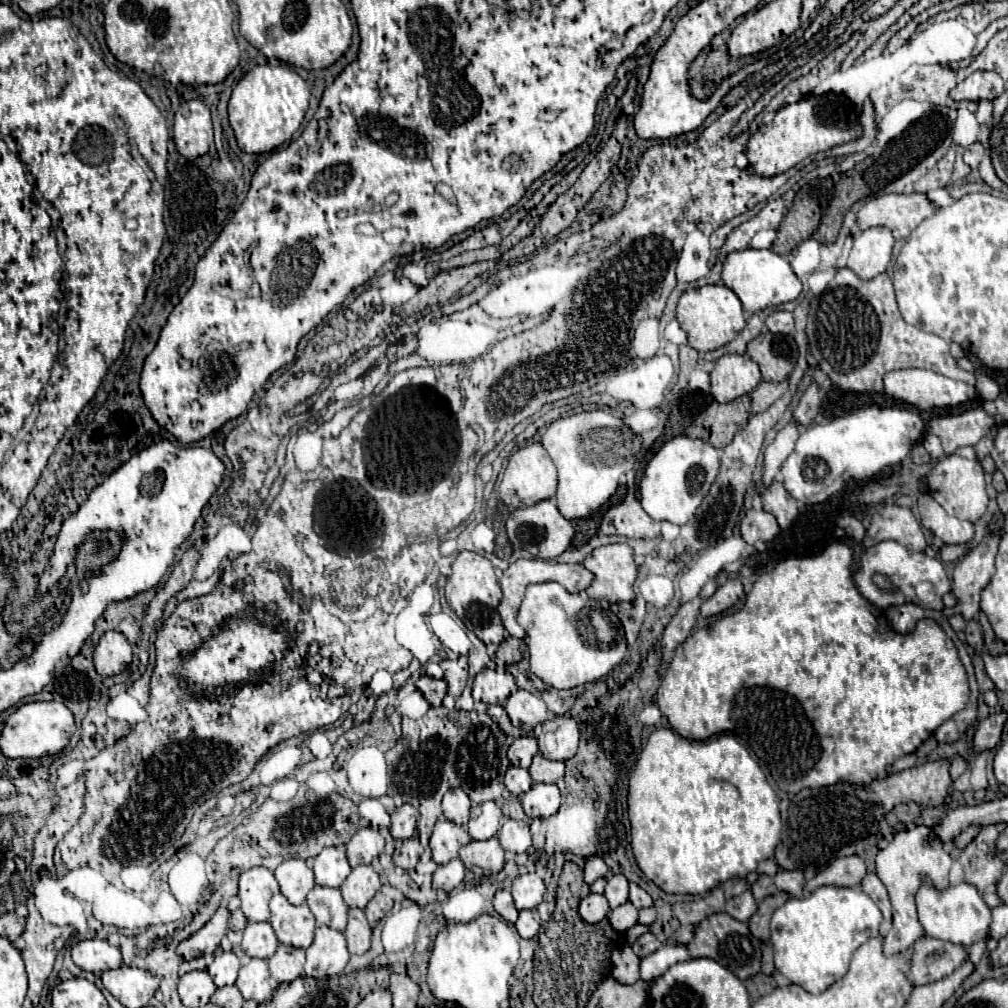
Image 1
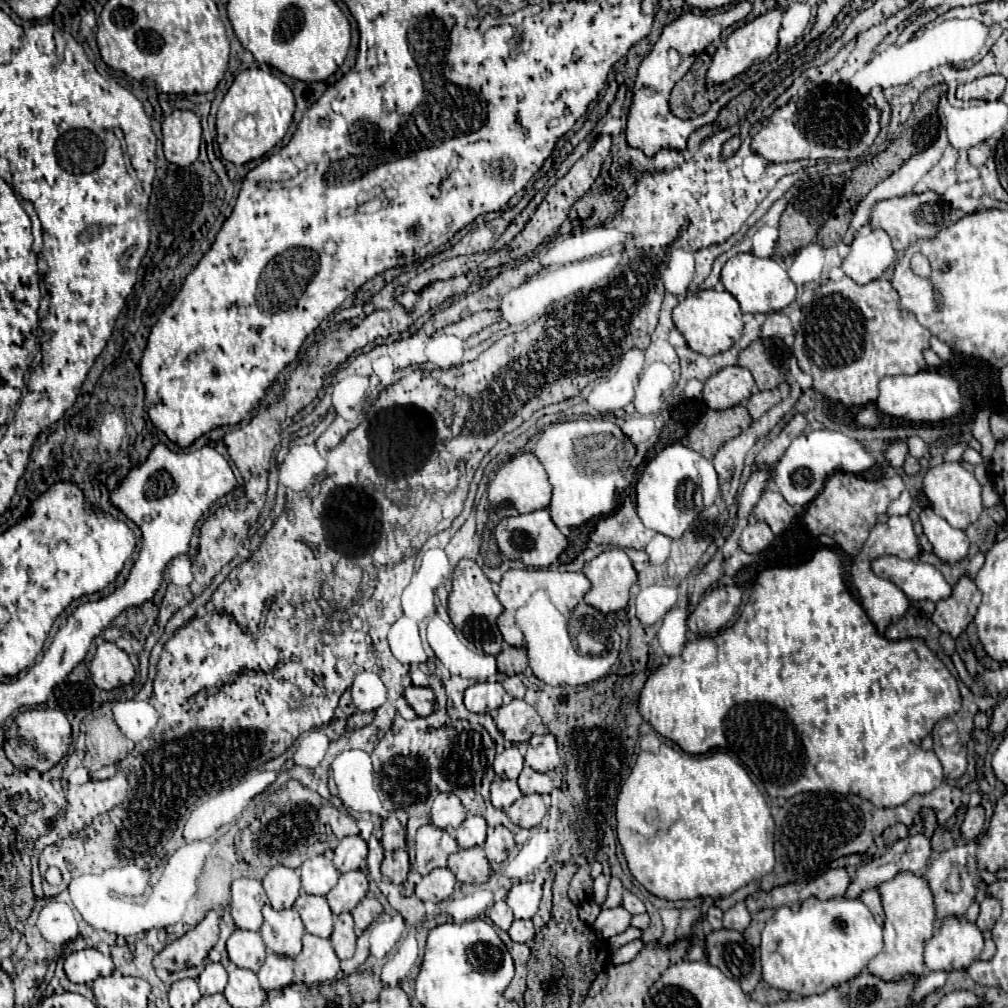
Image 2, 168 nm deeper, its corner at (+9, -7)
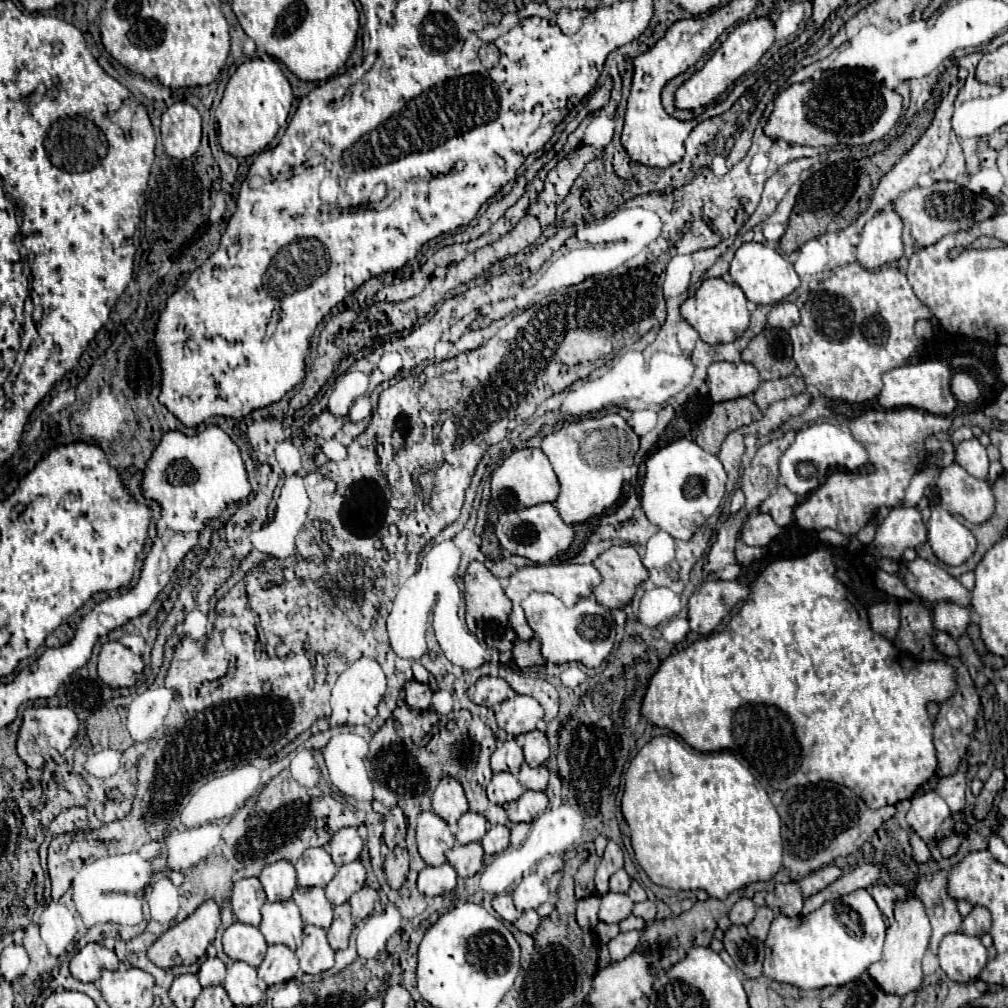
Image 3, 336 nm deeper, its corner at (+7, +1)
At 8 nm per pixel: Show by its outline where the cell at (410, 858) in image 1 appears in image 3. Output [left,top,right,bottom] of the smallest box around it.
[384,846,409,888]

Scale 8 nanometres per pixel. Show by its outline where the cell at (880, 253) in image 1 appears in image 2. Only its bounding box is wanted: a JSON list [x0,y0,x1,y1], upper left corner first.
[842,230,896,284]

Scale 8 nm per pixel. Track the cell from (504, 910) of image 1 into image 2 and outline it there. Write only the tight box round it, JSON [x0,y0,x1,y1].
[488,900,512,930]

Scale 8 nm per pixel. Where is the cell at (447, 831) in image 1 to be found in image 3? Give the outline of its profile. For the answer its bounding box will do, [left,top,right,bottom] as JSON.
[416,812,456,866]

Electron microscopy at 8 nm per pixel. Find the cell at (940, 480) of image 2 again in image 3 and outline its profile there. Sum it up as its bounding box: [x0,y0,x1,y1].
[936,464,994,524]

